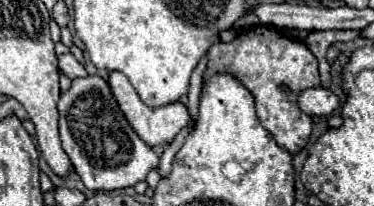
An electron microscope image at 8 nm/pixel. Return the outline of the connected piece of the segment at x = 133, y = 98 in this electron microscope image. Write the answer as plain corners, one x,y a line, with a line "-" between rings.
110,72
110,80
108,80
110,88
112,88
112,94
114,98
118,100
118,106
120,110
124,112
126,120
132,124
134,132
148,144
148,146
156,146
156,144
166,144
170,142
190,120
190,114
188,114
188,108
178,100
178,102
172,102
172,104
166,104
166,106
146,106
140,96
136,94
136,90
132,88
132,84
128,82
128,78
122,74
122,72

